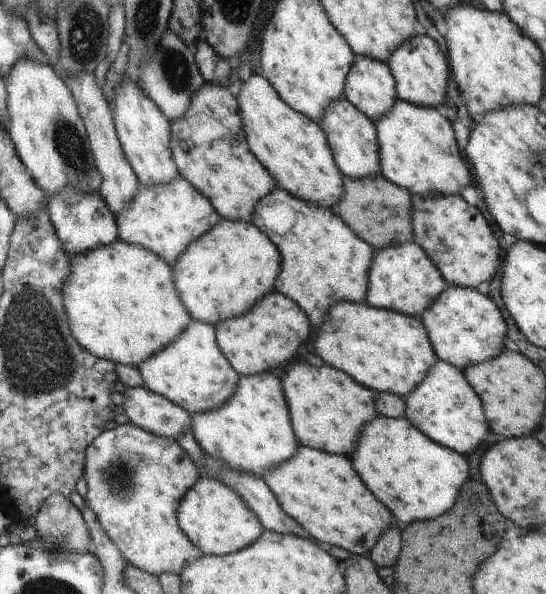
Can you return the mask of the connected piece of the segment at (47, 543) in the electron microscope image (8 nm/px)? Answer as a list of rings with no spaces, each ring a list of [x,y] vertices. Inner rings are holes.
[[[51,494],[32,522],[39,533],[38,543],[51,552],[51,558],[61,555],[84,555],[92,550],[90,534],[83,520],[82,512],[65,495]]]

